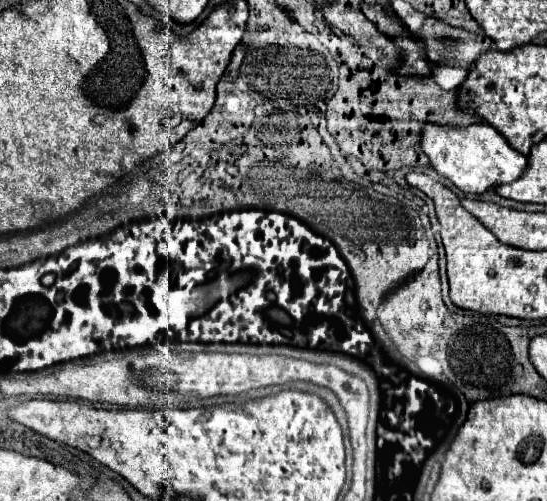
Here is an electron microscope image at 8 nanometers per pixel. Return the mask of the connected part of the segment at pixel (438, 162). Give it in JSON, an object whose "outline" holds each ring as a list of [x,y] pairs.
{"outline":[[[425,122],[421,128],[421,148],[431,168],[451,180],[459,190],[481,194],[499,182],[511,182],[525,170],[527,158],[513,150],[507,140],[487,122],[471,126],[441,126]]]}

